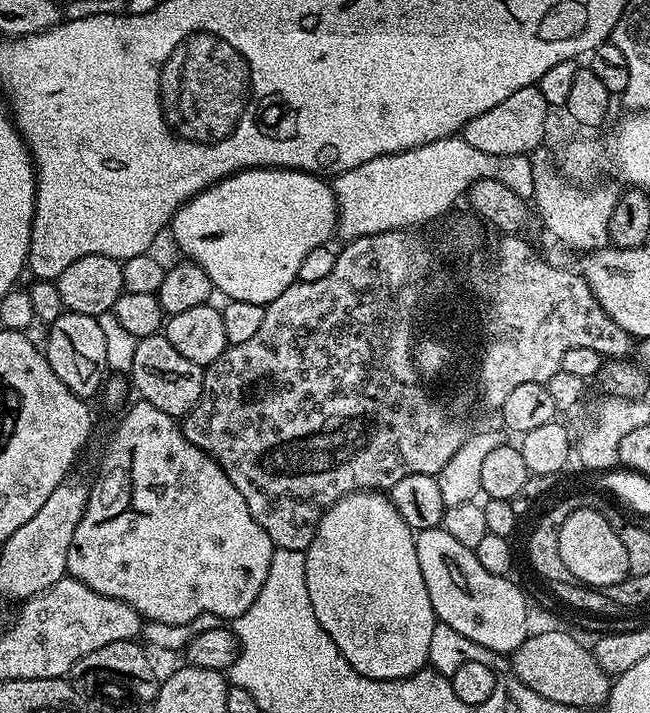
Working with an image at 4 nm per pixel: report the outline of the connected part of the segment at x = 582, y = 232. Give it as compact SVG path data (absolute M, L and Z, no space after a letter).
M538 158L532 160L532 174L534 194L531 199L535 211L540 211L540 220L554 239L561 240L568 248L577 248L580 254L594 252L609 243L608 227L610 214L614 214L617 189L579 188L576 184L567 184L546 161Z

